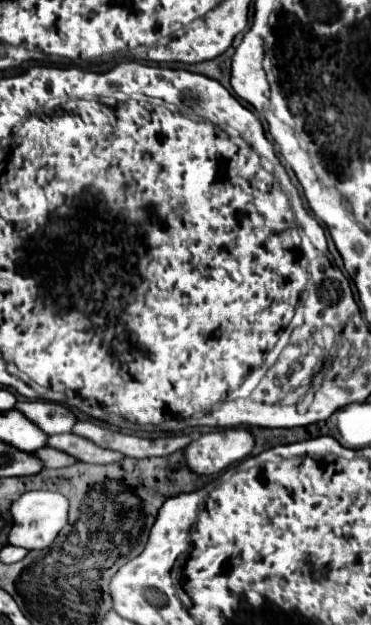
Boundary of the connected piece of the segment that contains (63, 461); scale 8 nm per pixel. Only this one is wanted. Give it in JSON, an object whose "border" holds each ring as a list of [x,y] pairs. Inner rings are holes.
{"border":[[[41,447],[41,449],[35,451],[35,455],[45,461],[45,467],[47,467],[47,469],[69,467],[69,465],[77,463],[77,459],[73,459],[73,455],[65,455],[63,451],[57,451],[55,447]]]}

